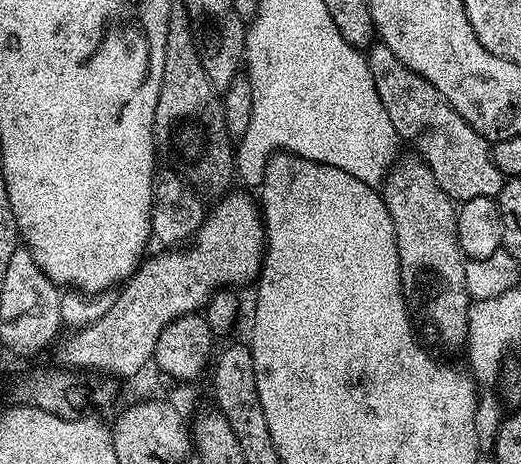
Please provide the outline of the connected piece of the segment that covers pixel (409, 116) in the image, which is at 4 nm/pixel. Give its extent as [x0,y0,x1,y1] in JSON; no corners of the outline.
[367,42,505,203]

